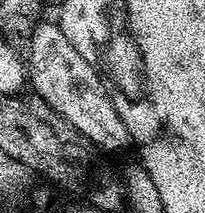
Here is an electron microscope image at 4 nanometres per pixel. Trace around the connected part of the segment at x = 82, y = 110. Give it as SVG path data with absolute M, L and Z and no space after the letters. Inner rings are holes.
M41 20L32 40L27 42L26 77L31 90L44 100L59 116L74 127L89 144L108 152L118 153L132 140L113 105L107 82L96 68L74 48L74 43L61 31L59 24Z

